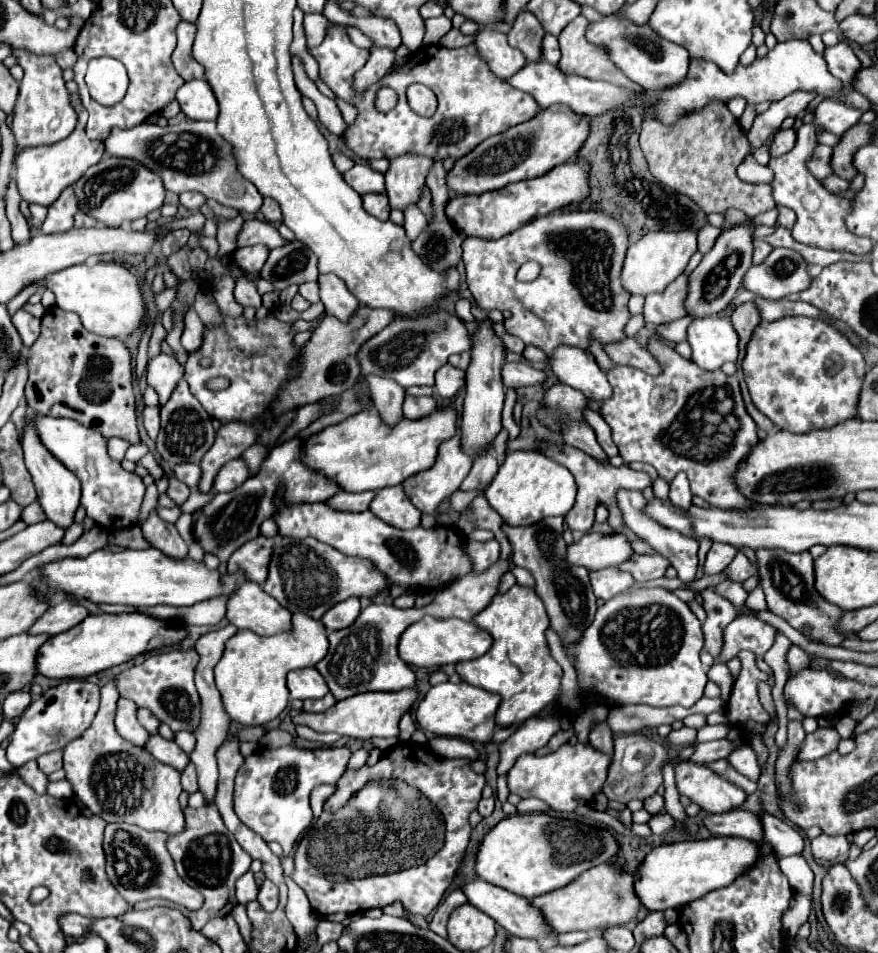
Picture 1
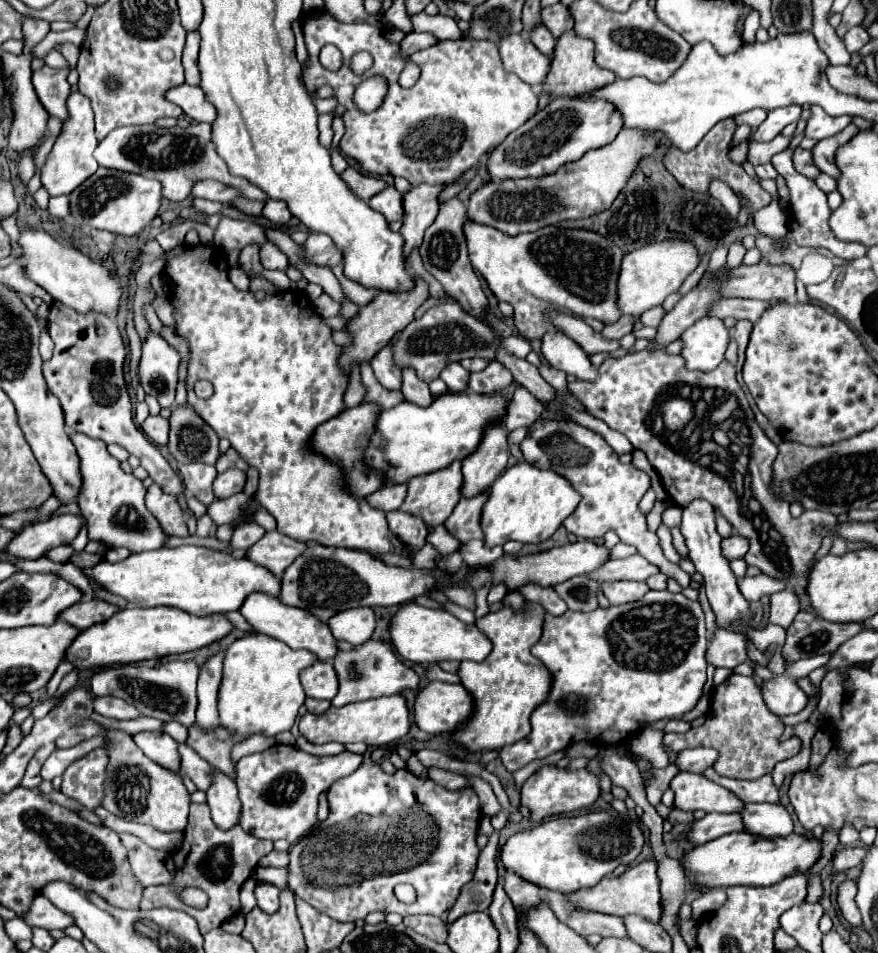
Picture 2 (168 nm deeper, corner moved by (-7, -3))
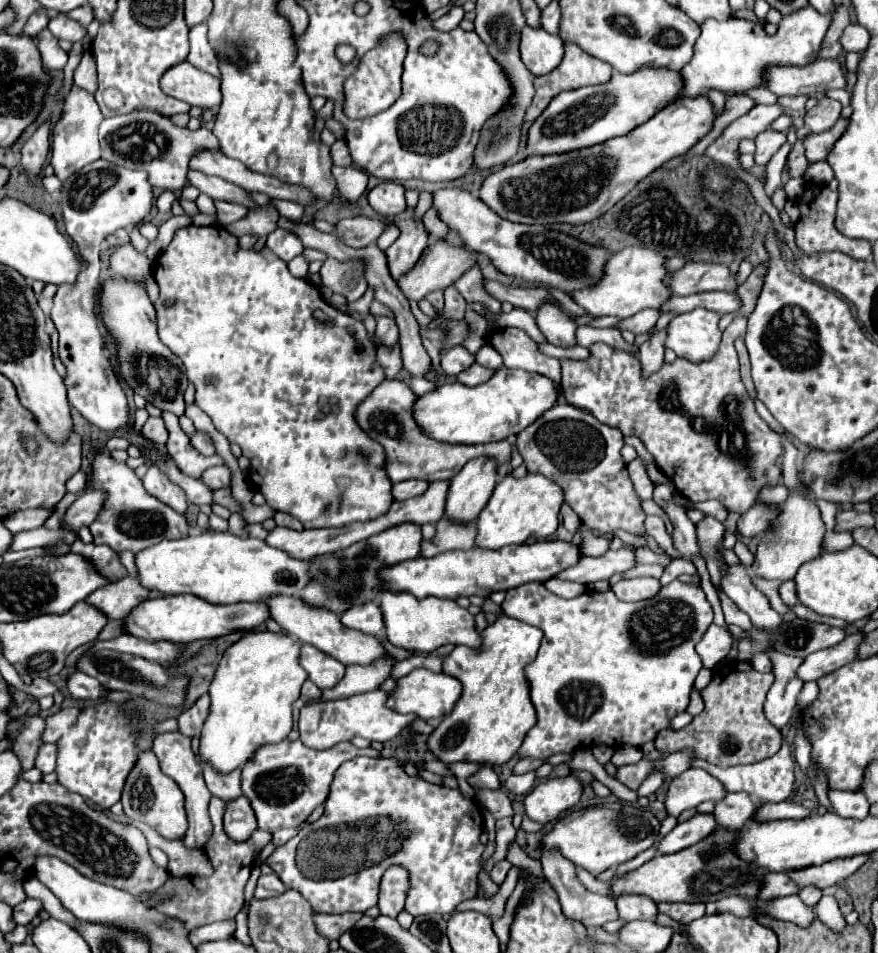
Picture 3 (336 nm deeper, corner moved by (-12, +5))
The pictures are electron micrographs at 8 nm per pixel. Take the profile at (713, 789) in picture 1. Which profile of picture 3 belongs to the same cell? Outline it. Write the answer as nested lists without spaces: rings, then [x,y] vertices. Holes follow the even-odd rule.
[[[690,768],[670,782],[666,810],[670,816],[680,816],[684,810],[698,806],[704,800],[718,802],[726,796],[726,788],[702,768]]]

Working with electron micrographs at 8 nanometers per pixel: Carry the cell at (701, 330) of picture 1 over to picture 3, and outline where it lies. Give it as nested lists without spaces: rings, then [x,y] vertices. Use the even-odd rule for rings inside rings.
[[[704,308],[674,316],[668,324],[666,348],[672,348],[676,356],[690,362],[710,360],[718,352],[722,330],[718,328],[720,314]]]

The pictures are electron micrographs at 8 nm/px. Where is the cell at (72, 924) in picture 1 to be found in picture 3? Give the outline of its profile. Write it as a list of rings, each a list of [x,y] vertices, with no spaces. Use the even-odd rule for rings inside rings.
[[[26,898],[18,906],[14,906],[14,920],[16,920],[16,924],[28,926],[36,916],[40,916],[42,910],[44,908],[42,908],[42,902],[38,898]]]

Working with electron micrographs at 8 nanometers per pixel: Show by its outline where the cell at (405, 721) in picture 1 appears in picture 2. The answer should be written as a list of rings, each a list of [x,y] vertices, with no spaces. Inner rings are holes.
[[[369,640],[367,644],[357,646],[351,652],[341,650],[339,656],[335,656],[333,666],[339,676],[339,694],[331,700],[331,706],[335,708],[341,708],[351,702],[391,696],[391,694],[401,692],[403,688],[411,688],[415,692],[419,690],[419,676],[409,666],[405,666],[399,660],[399,656],[391,650],[391,646],[383,640]]]

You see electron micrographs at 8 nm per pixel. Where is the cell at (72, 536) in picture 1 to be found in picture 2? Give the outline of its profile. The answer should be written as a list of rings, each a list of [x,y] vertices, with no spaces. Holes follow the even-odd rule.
[[[61,546],[61,548],[55,548],[55,550],[47,552],[47,558],[49,558],[51,562],[63,564],[63,562],[67,562],[67,560],[71,558],[71,554],[73,554],[73,548],[71,548],[71,546]]]

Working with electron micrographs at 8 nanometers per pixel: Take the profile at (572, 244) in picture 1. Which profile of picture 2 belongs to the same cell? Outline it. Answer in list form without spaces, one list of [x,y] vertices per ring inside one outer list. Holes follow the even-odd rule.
[[[473,220],[463,224],[463,232],[473,268],[483,274],[497,300],[505,300],[513,306],[515,328],[521,336],[539,340],[547,330],[555,330],[543,316],[545,308],[557,308],[579,318],[595,318],[605,324],[619,318],[615,300],[623,252],[605,236],[557,226],[545,226],[531,234],[507,236],[497,228],[475,224]]]

